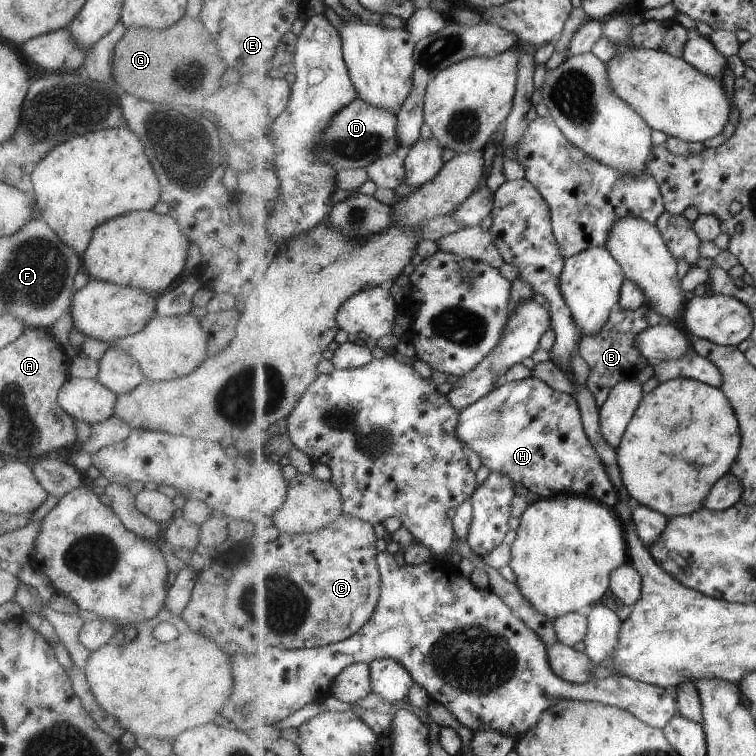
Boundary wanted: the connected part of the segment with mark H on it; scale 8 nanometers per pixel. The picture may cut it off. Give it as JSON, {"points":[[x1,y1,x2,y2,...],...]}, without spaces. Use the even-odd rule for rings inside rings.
{"points":[[533,374,494,388,487,396,463,409,459,415,458,435,479,454,482,464,491,472,503,471,517,484,523,484,541,498,571,493,589,495,611,508,615,508,620,501,620,492,604,460,587,436,578,400,572,394,551,388]]}

